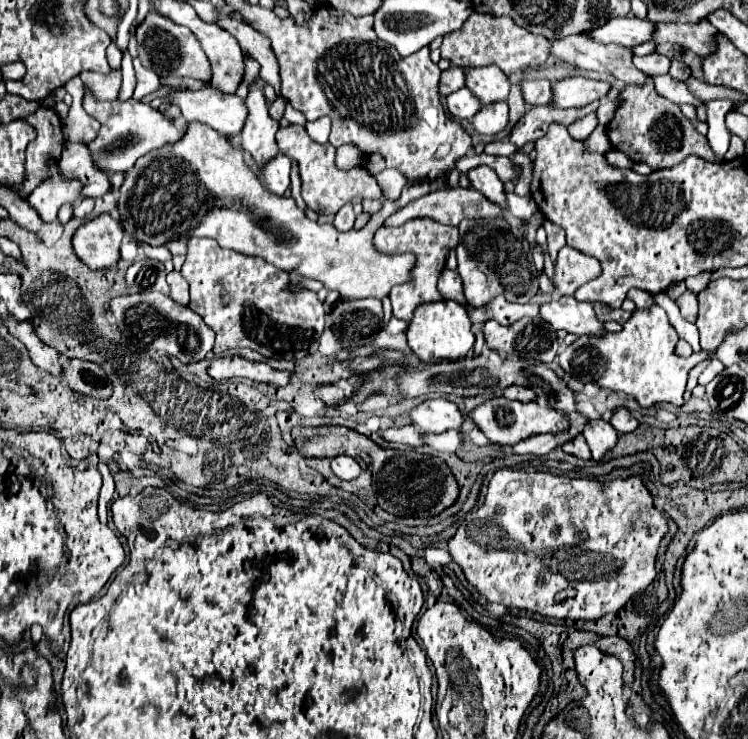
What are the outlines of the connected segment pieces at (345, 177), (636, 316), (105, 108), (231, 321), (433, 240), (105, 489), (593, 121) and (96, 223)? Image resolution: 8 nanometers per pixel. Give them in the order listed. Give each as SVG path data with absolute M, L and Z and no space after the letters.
M286 125L280 127L276 133L276 143L278 149L288 155L290 159L294 159L298 163L300 169L300 179L302 179L302 199L306 201L306 205L324 215L324 213L336 213L342 205L346 205L348 201L352 201L354 197L366 197L366 199L378 199L382 195L380 185L376 183L376 179L360 165L352 167L350 171L342 171L336 167L334 157L336 157L336 149L332 149L330 143L316 143L302 125Z
M652 305L650 309L636 309L620 333L604 333L602 337L578 337L558 355L558 359L560 367L582 383L596 383L604 389L622 391L632 395L642 407L652 407L658 403L682 405L688 371L708 353L702 349L688 358L678 357L674 353L676 343L678 333L668 323L666 311L658 305Z
M90 93L84 95L84 109L88 115L100 121L100 133L94 141L88 143L88 149L92 151L92 159L100 169L106 173L116 173L116 171L128 171L132 165L146 155L152 149L158 149L160 145L172 141L172 129L176 137L176 125L166 119L158 109L152 109L142 101L130 98L127 101L104 101L98 103Z
M190 237L186 261L182 265L182 277L190 285L190 307L214 329L216 343L214 353L222 353L236 347L250 347L264 357L278 357L278 359L302 359L318 349L318 339L324 329L324 307L322 301L314 291L308 289L292 289L290 273L268 265L260 257L250 257L236 253L232 249L220 247L212 239Z
M410 219L400 227L386 227L386 225L378 227L378 231L372 237L372 243L380 253L386 253L386 255L396 255L396 253L416 255L416 263L410 273L410 281L404 285L394 285L388 295L392 301L394 317L410 321L416 305L442 299L440 291L436 289L436 281L446 265L446 255L458 245L458 229L456 227L442 225L434 219Z
M98 463L98 471L102 473L102 479L104 479L104 485L102 485L102 491L100 491L98 513L100 513L100 521L106 523L106 507L112 499L112 493L114 493L114 481L112 481L112 475L110 475L110 469L108 469L106 463Z
M588 113L588 115L582 117L580 121L574 121L574 123L568 127L568 131L570 131L572 139L586 139L586 137L596 129L596 125L598 125L596 113Z
M108 213L84 223L74 235L74 251L78 259L92 271L114 269L120 261L122 225Z

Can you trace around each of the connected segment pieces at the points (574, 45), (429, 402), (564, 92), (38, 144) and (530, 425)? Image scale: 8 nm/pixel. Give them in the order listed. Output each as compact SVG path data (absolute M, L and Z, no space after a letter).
M570 35L550 41L550 55L568 65L610 73L626 85L644 85L648 75L632 65L632 51L620 45L596 45L584 35Z
M426 399L410 411L410 421L428 433L442 433L446 429L458 429L464 421L458 407L444 399Z
M568 77L554 83L554 105L558 107L584 107L592 101L606 97L610 83L592 81L586 77Z
M40 107L36 113L28 115L26 121L36 129L38 137L34 141L34 145L28 147L28 155L26 155L26 173L28 173L28 181L16 188L9 187L22 198L27 198L30 191L44 179L48 177L46 171L46 161L48 157L60 157L60 151L64 147L64 137L62 137L62 121L56 115L54 109L48 107Z
M492 397L492 399L476 405L472 411L468 411L468 417L494 445L514 445L516 441L520 441L528 435L536 435L536 433L568 433L570 431L570 419L564 413L560 413L552 407L542 407L536 401L508 403L508 399L504 399L504 397Z

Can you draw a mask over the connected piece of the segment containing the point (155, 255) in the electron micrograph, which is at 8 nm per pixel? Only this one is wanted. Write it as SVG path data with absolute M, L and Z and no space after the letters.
M138 243L138 245L144 250L145 254L151 259L157 259L161 262L172 259L172 254L164 246L153 246L151 247L147 243Z

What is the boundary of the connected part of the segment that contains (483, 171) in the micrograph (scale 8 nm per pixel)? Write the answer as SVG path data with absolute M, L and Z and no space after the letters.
M480 165L480 167L470 169L466 175L468 175L470 185L472 185L474 189L478 189L478 191L484 193L490 201L496 201L498 205L502 205L502 209L506 209L504 185L502 185L502 181L498 179L498 175L496 175L490 167Z

